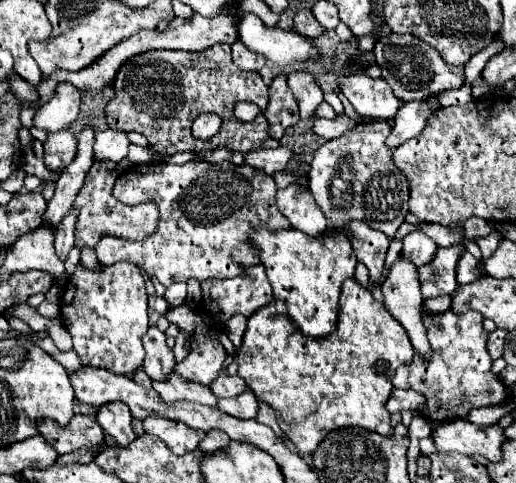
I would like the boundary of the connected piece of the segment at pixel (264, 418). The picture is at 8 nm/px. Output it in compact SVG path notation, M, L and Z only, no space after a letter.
M260 404L260 408L258 408L258 416L256 416L256 420L260 422L260 424L266 424L266 426L272 426L274 428L274 434L280 438L280 440L284 440L284 434L282 434L282 430L280 430L280 426L278 426L278 422L276 422L276 414L274 414L274 410L268 406L268 404Z

